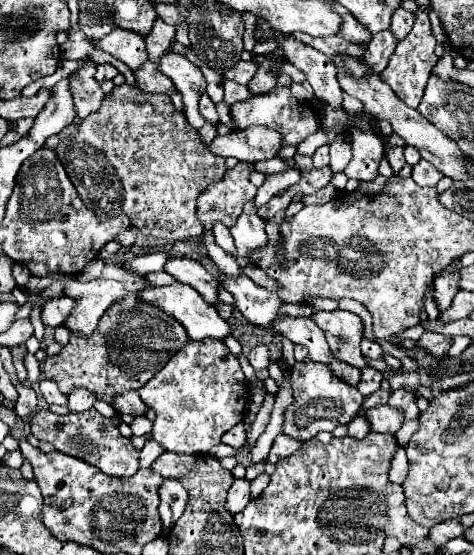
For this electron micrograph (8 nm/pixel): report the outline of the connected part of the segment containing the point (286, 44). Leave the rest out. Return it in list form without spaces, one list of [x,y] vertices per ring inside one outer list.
[[[255,27],[253,37],[257,43],[275,41],[283,51],[291,65],[295,65],[299,71],[305,73],[307,81],[311,83],[315,95],[325,101],[327,105],[341,105],[341,87],[337,83],[337,67],[331,63],[329,57],[325,57],[315,47],[295,39],[293,35],[277,33],[277,35],[261,35],[261,31]]]

